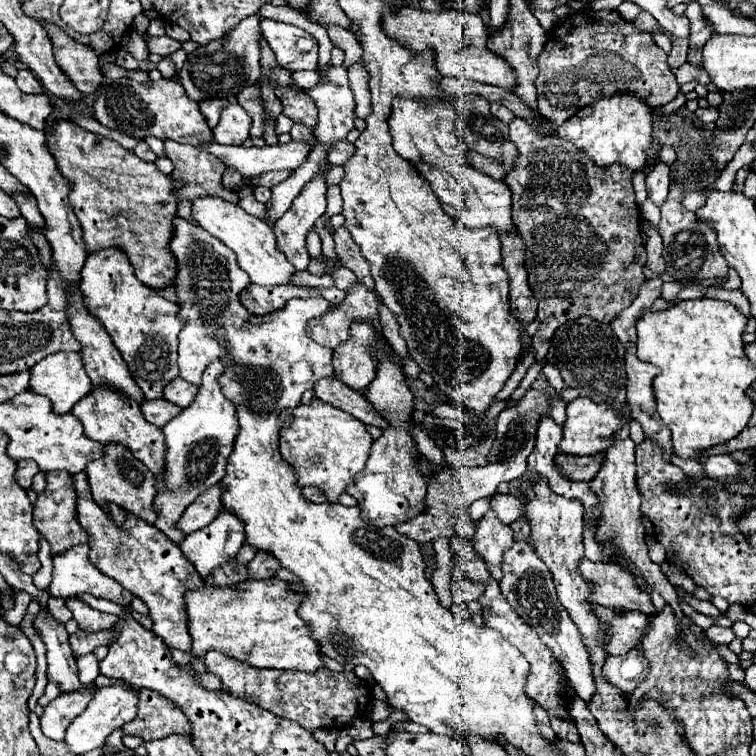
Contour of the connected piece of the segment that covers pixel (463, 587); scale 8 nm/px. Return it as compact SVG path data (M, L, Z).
M452 580L452 598L454 602L470 602L470 600L478 600L478 596L482 594L484 586L482 584L474 584L470 580Z

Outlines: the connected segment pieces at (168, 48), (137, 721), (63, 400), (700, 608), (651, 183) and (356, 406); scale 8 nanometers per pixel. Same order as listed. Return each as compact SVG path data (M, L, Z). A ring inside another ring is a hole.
M160 36L160 38L148 38L148 50L150 54L160 54L168 56L170 52L176 52L180 48L180 42L170 38L170 36Z
M138 690L138 714L122 726L122 732L148 742L170 734L190 734L190 722L172 700L152 690Z
M78 352L46 356L40 364L34 364L30 372L30 390L50 398L56 414L70 412L72 406L92 390Z
M674 586L676 590L678 590L678 596L680 596L680 600L684 600L688 606L692 606L696 612L700 612L700 614L704 614L704 616L710 616L710 618L716 618L716 616L720 616L722 612L712 604L712 602L708 602L708 600L698 600L698 598L694 598L690 592L686 592L682 586Z
M656 164L648 174L646 174L646 188L648 188L648 198L654 204L664 204L668 190L670 190L670 176L668 176L668 166L666 164Z
M336 378L318 380L314 392L316 392L316 396L320 400L324 400L324 402L352 414L354 418L358 418L358 420L362 420L366 424L372 424L372 426L378 426L378 428L386 426L384 424L386 420L368 404L368 400L360 392L348 388L346 384L342 384Z

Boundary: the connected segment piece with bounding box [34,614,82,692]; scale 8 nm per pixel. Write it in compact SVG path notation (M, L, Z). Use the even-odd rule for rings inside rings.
M36 614L34 626L38 628L40 638L46 644L48 680L60 684L62 692L78 690L82 684L78 680L78 668L76 668L76 660L74 660L64 624L54 620L50 614L46 614L46 616Z

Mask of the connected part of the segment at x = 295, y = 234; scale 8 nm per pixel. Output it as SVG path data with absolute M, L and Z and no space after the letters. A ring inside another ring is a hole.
M324 172L318 174L314 180L310 180L302 192L294 198L292 208L274 224L274 234L276 234L276 248L288 256L288 262L296 270L306 270L308 266L308 250L306 250L306 234L314 228L314 222L326 212L326 184L324 184Z

